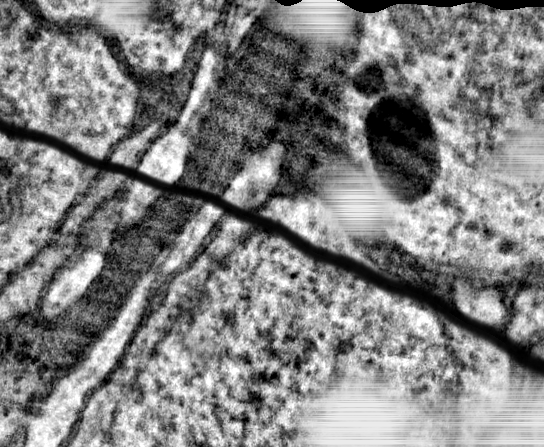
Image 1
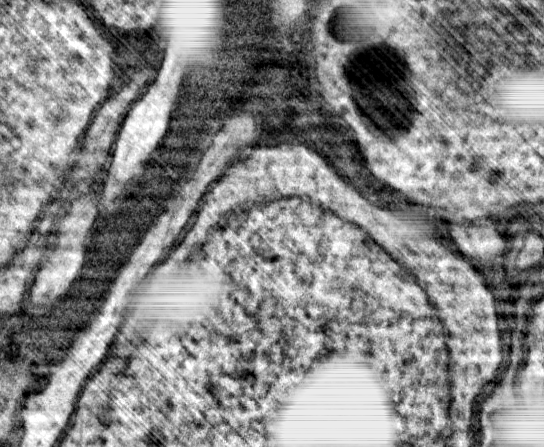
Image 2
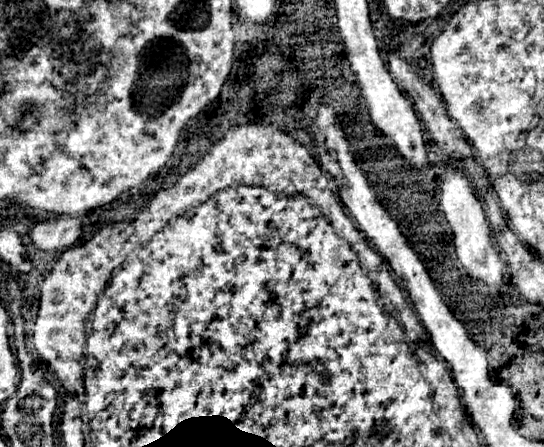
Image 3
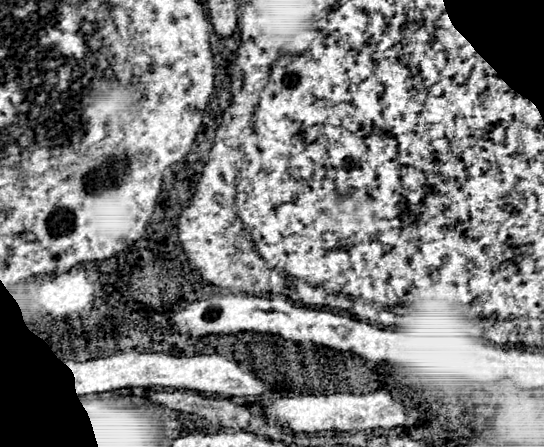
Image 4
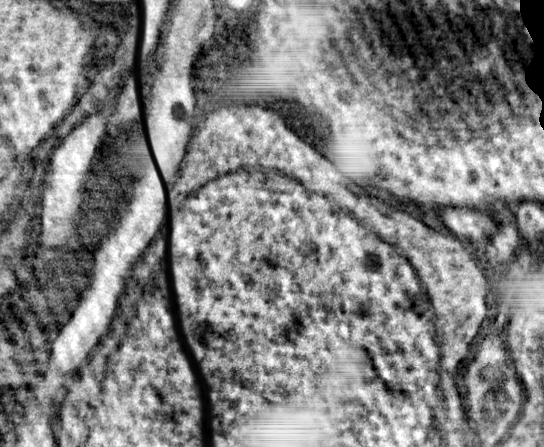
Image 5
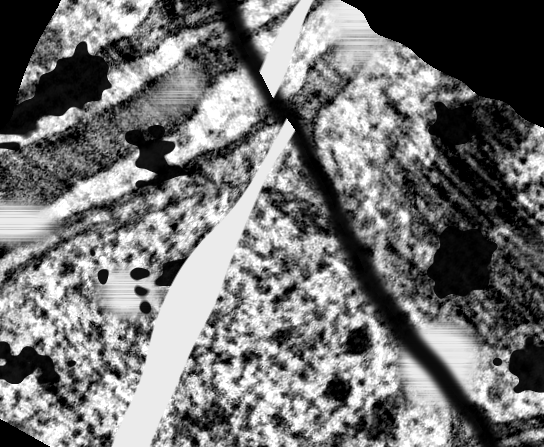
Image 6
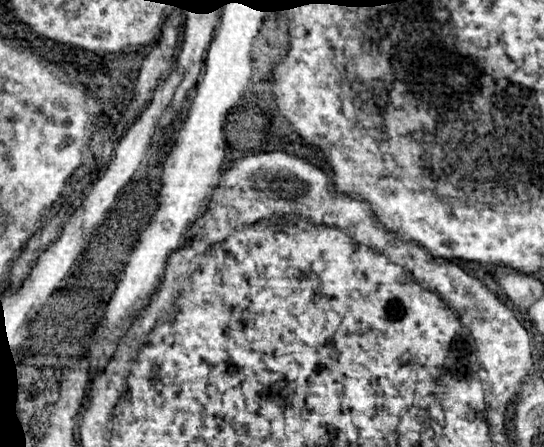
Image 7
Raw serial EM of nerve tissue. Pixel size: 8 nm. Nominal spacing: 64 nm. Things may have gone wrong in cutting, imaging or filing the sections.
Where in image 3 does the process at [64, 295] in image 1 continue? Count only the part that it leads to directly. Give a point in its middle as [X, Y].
[470, 235]

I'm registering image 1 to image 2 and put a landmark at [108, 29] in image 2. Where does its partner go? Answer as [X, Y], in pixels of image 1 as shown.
[132, 70]

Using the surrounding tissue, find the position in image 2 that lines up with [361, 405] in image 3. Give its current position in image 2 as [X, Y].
[174, 415]

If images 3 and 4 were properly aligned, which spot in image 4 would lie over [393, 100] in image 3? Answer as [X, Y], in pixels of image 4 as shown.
[211, 382]

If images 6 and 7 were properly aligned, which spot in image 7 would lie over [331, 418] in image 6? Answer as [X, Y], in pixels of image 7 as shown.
[419, 382]

